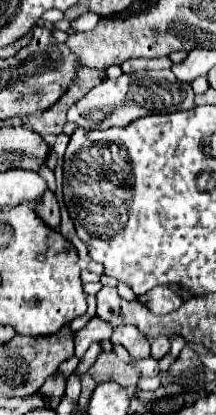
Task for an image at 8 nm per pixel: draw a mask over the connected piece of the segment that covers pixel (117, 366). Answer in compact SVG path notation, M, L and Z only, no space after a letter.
M113 351L111 353L101 353L93 367L89 369L89 375L95 379L95 383L105 383L105 381L115 381L123 389L133 391L139 383L141 377L155 377L160 372L157 359L147 357L143 361L121 361Z

